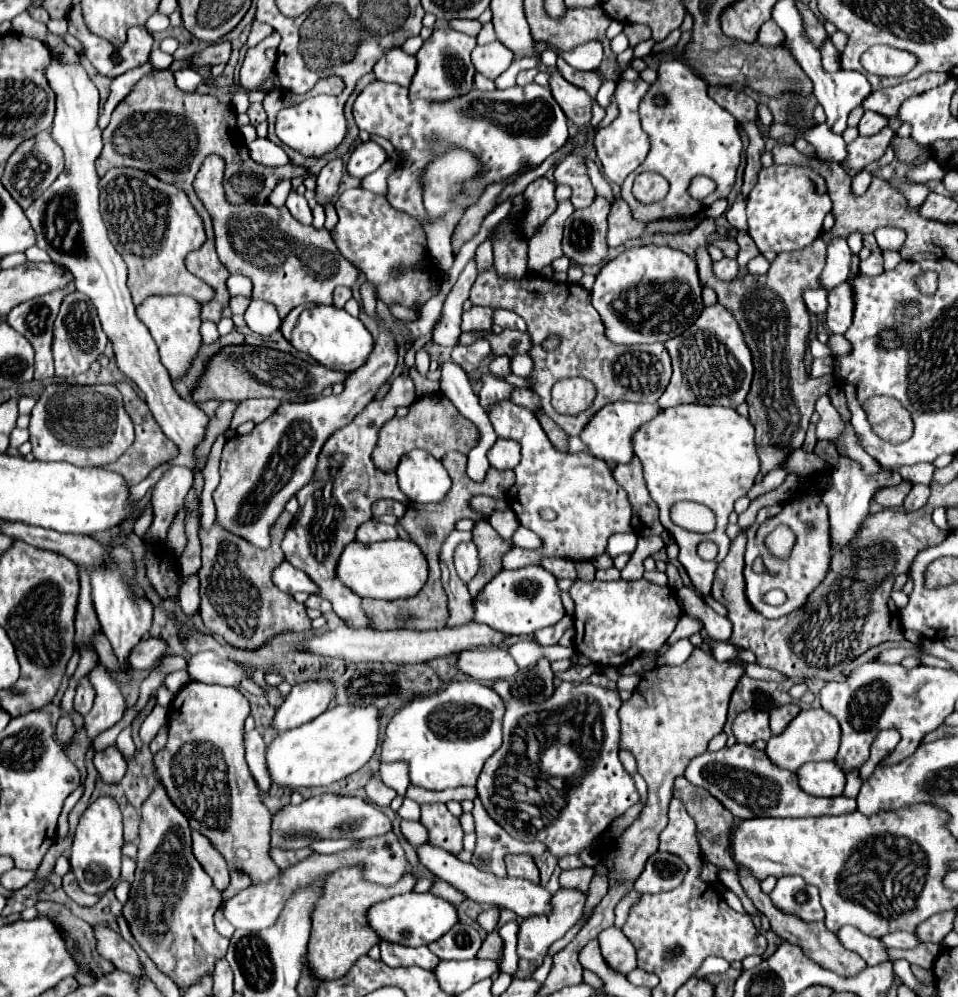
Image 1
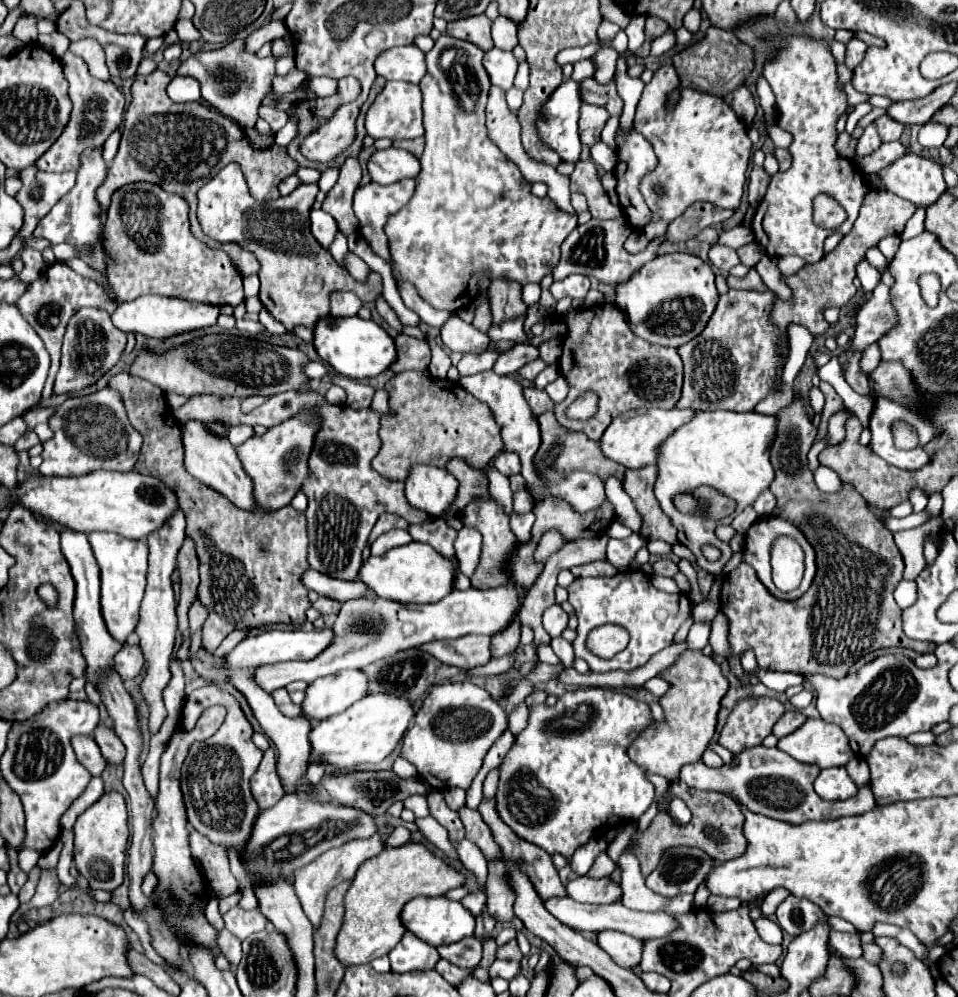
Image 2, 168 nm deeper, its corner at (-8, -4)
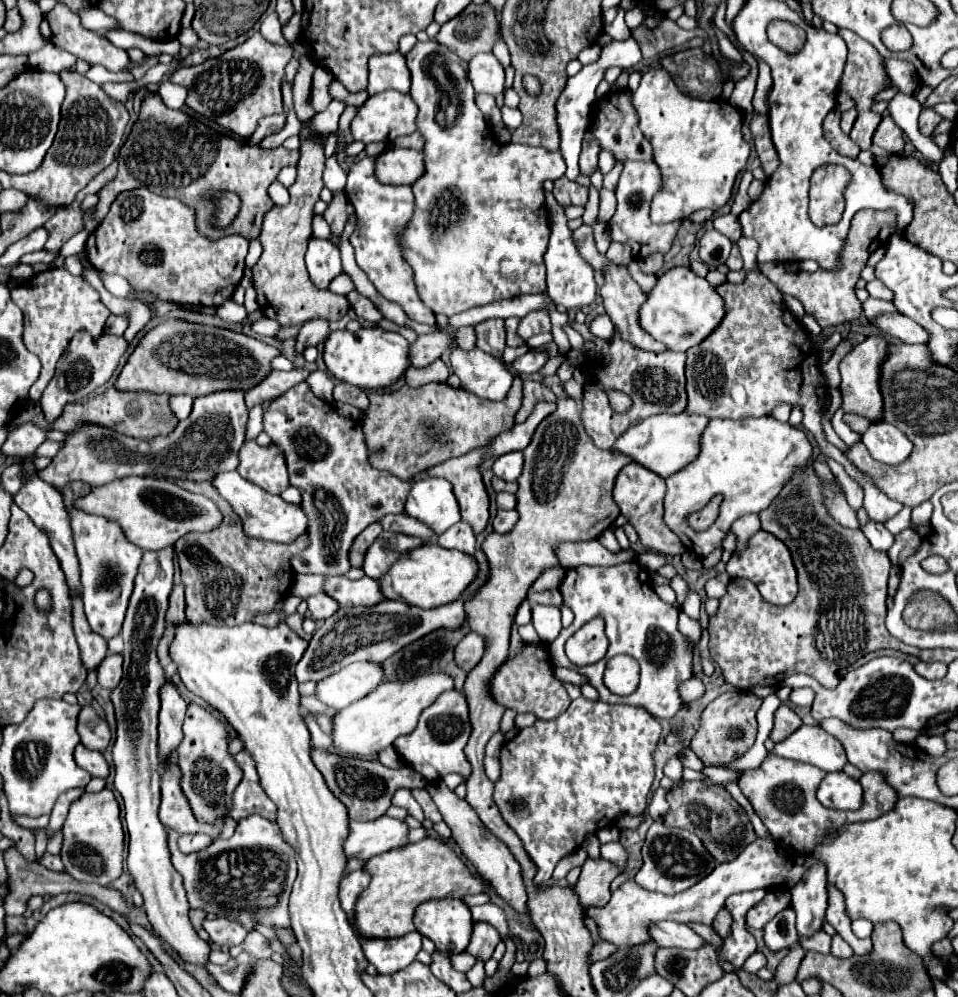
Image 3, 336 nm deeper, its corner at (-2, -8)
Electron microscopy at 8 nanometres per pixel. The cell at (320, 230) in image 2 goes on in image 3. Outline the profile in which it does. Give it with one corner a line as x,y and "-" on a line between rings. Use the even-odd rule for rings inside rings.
313,237
309,243
305,261
307,261
307,271
311,281
315,283
315,287
321,287
321,289
329,289
329,283
339,273
343,273
339,249
327,239

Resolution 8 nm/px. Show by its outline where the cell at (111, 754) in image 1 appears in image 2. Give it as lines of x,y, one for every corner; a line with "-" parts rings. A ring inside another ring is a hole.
97,727
93,733
93,739
97,741
103,757
107,759
109,765
121,765
125,759
125,747
119,741
119,737
113,733
113,729
107,727

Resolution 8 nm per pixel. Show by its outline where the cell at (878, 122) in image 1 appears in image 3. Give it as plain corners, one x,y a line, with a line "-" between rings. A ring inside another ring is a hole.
885,117
873,135
873,143
885,149
887,153
903,153
903,147
905,147
903,131
895,125
891,117

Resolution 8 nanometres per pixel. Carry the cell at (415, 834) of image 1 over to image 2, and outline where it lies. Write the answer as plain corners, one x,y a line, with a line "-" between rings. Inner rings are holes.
431,815
429,817
423,817
423,819
415,819
415,825
419,827
419,831
421,831
421,835
425,837
425,839
429,839
439,851
443,851
449,859
459,859
459,855
457,855
457,849
453,849
453,845
451,845
451,841
449,841
449,837
447,837
447,829
443,827
443,825
439,825

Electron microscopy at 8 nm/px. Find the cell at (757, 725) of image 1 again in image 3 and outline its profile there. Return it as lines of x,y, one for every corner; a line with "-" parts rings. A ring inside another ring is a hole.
731,689
731,691
723,693
723,695
719,695
717,699
713,699
703,709
701,719
699,719
699,729
693,735
689,747
703,761
705,767
709,767
709,765
727,765
727,763
739,759
741,755
745,755
745,751
749,751
753,747
755,737
757,737
757,719
755,719
755,713
757,713
759,705
761,705
761,699
757,695
753,695
751,691
-
731,727
739,727
745,733
743,739
731,741
729,735
727,735

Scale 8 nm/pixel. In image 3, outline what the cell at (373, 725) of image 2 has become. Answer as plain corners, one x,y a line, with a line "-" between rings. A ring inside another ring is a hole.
435,671
431,675
417,675
405,683
381,683
371,695
345,707
335,719
335,749
339,755
355,755
361,759
371,759
381,749
393,745
399,735
407,735
417,727
417,719
443,691
453,689
451,675

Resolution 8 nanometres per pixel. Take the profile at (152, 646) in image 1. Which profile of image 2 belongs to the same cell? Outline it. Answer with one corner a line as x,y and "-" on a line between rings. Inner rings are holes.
125,645
115,655
115,669
123,679
137,677
145,667
145,657
141,655
141,647
137,645

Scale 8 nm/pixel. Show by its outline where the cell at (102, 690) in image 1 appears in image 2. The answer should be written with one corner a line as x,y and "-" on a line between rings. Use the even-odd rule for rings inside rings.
63,529
61,533
61,551
71,567
71,573
73,573
73,579
75,579
75,587
77,587
77,593
75,593
75,609
73,609
73,617
75,617
75,631
77,631
77,637
81,641
81,653
87,661
87,681
96,685
103,677
107,675
107,669
114,668
114,656
117,655
117,651
121,649
121,643
117,643
107,627
105,627
105,621
101,619
101,593
99,593
99,567
97,567
97,561
95,561
95,555
91,551
91,545
87,541
87,535
81,535
81,533
75,533
71,529

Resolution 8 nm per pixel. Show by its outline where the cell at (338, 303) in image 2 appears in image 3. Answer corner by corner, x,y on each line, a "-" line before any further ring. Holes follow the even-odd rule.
313,319
313,321
307,321
299,335
297,335
297,343
295,343
295,351
299,355
303,355
305,347
311,347
311,345
317,345
321,343
325,337
329,335
329,321
327,319

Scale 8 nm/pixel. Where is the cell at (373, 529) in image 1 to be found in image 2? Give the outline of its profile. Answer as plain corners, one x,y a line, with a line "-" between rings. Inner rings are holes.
393,529
393,531
387,531
383,533
373,545
371,545
371,555
383,555
387,553
389,549
393,547
401,547
401,545
407,545
411,543
411,535
403,529

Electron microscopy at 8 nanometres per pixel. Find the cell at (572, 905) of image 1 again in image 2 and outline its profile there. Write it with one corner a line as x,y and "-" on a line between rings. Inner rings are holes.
577,877
567,887
567,895
579,903
591,903
591,905
603,905
613,903
621,897
621,887
611,881
611,877
603,879
587,879

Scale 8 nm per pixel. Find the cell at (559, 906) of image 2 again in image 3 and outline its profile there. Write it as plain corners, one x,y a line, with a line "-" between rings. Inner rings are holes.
661,921
651,925
649,929
651,939
659,945
659,947
677,947
677,949
699,949
705,941
703,937
699,937
689,925
683,923
675,923
675,921

